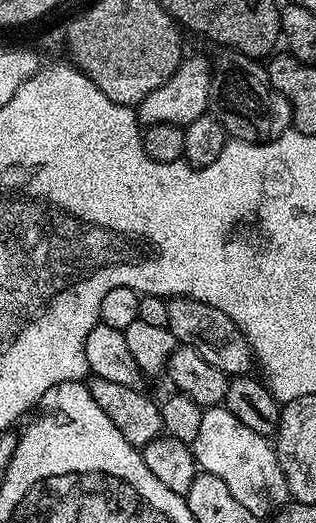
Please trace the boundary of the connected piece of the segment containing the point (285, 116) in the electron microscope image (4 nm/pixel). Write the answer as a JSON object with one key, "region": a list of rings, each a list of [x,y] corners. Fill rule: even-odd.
{"region":[[[232,55],[231,72],[223,76],[223,89],[218,89],[217,96],[223,99],[223,108],[227,116],[222,117],[227,127],[228,137],[244,140],[250,144],[267,144],[279,139],[282,132],[292,127],[291,103],[280,94],[269,78],[266,67],[258,59]]]}

